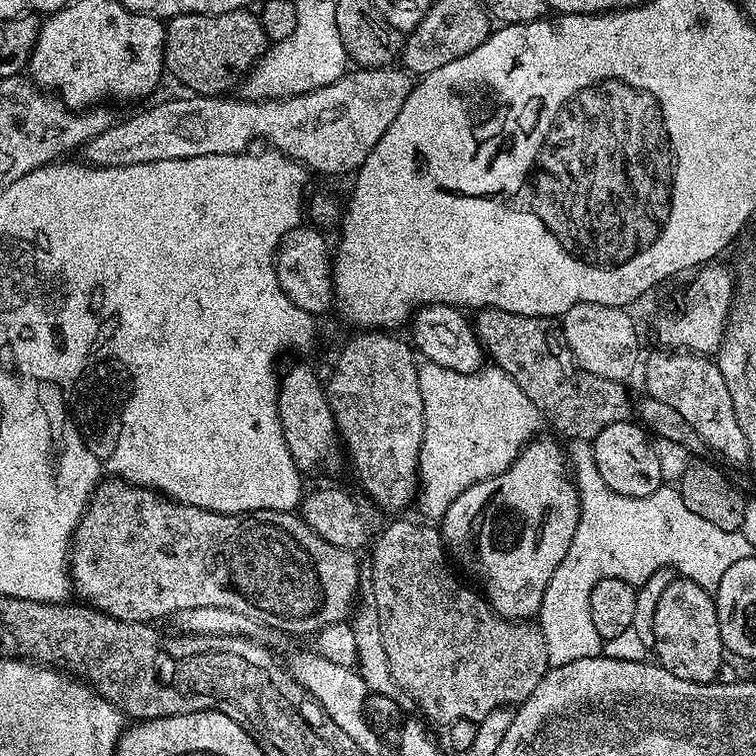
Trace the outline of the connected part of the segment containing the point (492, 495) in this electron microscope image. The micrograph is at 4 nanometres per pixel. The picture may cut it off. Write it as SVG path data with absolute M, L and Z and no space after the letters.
M534 438L502 474L486 478L458 494L438 524L451 559L480 580L478 588L488 605L507 620L531 621L539 613L550 578L562 558L566 558L580 521L580 495L576 493L576 481L566 463L565 449L563 452L554 441L540 439Z

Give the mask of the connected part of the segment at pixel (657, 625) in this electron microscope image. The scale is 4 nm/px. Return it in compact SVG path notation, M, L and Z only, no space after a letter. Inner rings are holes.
M675 579L661 590L656 609L652 612L650 644L653 649L656 647L655 659L663 668L670 670L674 678L711 684L719 677L720 665L726 660L713 593L692 580Z

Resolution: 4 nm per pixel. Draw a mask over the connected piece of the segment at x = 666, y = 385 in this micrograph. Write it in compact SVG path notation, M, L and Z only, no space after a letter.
M660 350L657 356L647 360L648 357L642 364L644 384L648 387L647 395L678 410L678 413L682 414L685 421L698 432L712 452L716 451L722 459L729 460L732 464L747 465L746 438L742 434L742 426L738 426L738 414L734 414L734 402L730 402L730 390L726 390L726 378L722 378L722 370L716 365L715 359L683 350Z

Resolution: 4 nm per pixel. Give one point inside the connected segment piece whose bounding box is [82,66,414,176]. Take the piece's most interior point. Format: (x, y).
(331, 130)

